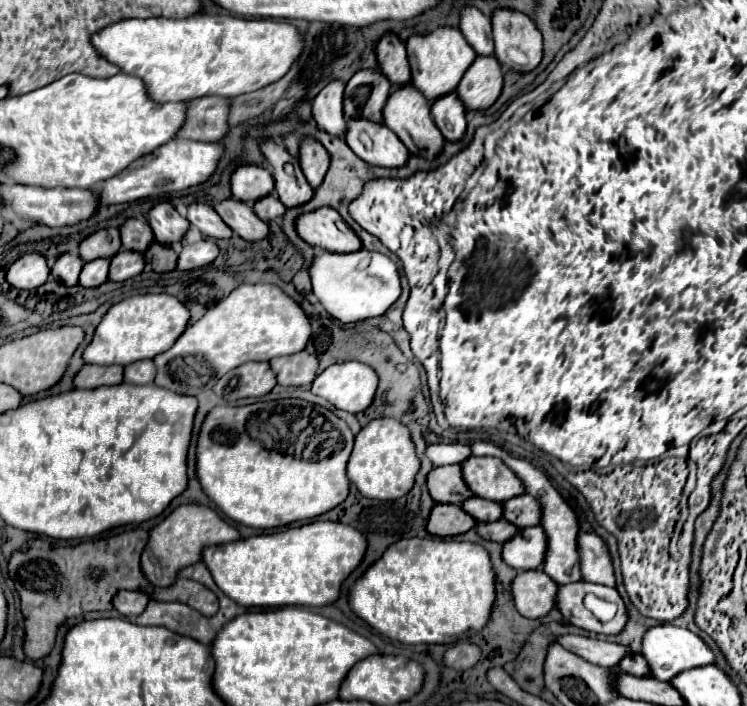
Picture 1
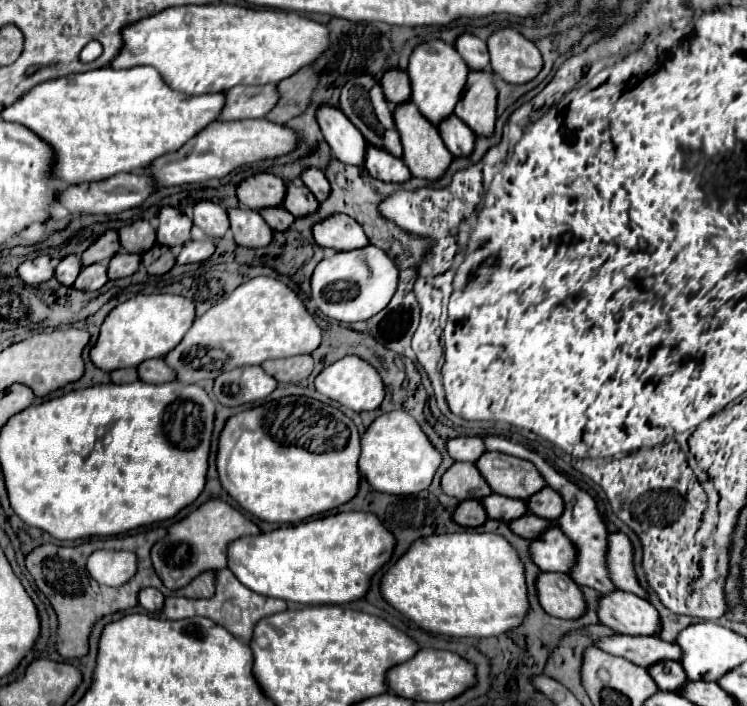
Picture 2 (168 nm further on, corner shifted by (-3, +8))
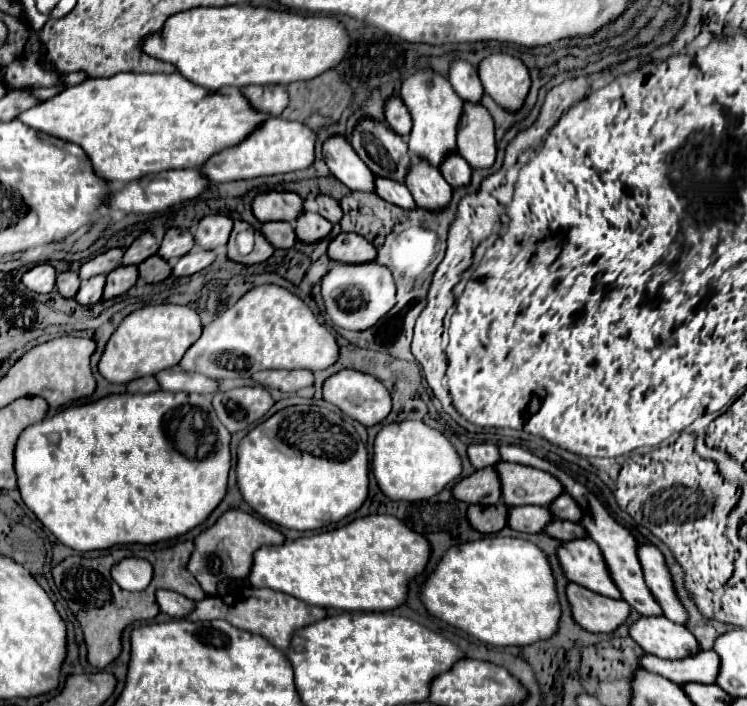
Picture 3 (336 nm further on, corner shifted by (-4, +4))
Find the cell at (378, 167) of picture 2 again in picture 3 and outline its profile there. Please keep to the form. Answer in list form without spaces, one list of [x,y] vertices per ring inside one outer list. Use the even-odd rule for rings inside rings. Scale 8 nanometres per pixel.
[[[376,178],[376,194],[390,202],[396,204],[398,208],[416,208],[412,194],[404,186],[404,182],[392,182],[388,178]]]

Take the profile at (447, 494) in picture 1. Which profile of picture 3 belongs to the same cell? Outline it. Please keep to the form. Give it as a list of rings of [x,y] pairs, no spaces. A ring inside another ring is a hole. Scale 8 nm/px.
[[[488,466],[474,472],[470,478],[464,478],[456,484],[452,494],[456,500],[462,500],[466,504],[484,504],[484,506],[498,504],[502,498],[498,470],[494,470],[494,466]]]

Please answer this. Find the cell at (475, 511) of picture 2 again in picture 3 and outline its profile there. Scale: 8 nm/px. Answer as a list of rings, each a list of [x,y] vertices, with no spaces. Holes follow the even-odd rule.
[[[470,506],[468,508],[470,524],[482,534],[496,534],[504,526],[508,526],[508,506]]]

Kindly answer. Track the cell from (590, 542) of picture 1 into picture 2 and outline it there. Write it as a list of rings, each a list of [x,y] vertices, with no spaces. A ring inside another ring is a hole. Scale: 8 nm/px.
[[[621,532],[609,534],[607,536],[607,576],[611,576],[611,582],[617,584],[619,590],[633,592],[645,598],[645,592],[637,584],[631,558],[633,558],[633,548],[629,538]]]

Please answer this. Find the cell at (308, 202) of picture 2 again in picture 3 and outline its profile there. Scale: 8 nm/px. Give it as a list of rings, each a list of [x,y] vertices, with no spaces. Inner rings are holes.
[[[304,212],[294,222],[294,226],[296,226],[298,240],[304,244],[316,244],[332,230],[332,224],[328,220],[324,220],[320,214],[310,214],[310,212]]]

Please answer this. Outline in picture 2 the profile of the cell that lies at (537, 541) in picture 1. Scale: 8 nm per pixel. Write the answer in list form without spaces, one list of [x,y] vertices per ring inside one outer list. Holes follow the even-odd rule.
[[[557,524],[547,528],[543,536],[537,536],[535,540],[531,540],[529,554],[531,554],[531,560],[543,572],[565,572],[567,574],[575,560],[575,548]]]

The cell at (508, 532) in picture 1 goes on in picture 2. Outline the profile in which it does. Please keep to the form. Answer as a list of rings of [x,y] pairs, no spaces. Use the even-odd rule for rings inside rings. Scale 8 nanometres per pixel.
[[[525,514],[525,516],[519,516],[517,520],[511,520],[507,526],[511,532],[515,532],[517,536],[521,538],[535,538],[539,536],[545,528],[549,528],[553,522],[549,520],[541,520],[539,516],[533,516],[533,514]]]

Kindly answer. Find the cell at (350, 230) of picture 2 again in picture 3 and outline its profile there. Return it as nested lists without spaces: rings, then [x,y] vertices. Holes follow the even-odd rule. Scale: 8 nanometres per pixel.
[[[340,234],[330,242],[328,258],[342,264],[366,264],[376,260],[376,248],[358,234]]]

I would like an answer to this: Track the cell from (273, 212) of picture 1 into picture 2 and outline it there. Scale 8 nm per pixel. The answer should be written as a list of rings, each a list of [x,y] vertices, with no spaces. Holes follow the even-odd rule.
[[[283,206],[281,208],[263,208],[259,214],[273,230],[287,230],[295,220],[295,216],[291,216],[291,212],[287,212]]]

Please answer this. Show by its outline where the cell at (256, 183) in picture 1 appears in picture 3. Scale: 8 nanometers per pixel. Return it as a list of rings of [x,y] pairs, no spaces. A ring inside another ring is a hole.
[[[266,192],[252,204],[254,216],[264,222],[292,222],[304,210],[304,200],[294,192]]]

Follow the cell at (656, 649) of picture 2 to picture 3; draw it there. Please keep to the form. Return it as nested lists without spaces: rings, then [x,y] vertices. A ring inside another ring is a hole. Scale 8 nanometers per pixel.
[[[698,652],[684,660],[662,660],[658,656],[646,654],[642,660],[648,672],[660,674],[676,684],[696,682],[696,684],[716,684],[716,672],[720,670],[720,656],[716,652]]]

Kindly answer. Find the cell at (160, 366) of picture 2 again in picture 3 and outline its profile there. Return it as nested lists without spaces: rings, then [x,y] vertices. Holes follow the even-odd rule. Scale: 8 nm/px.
[[[180,366],[162,370],[160,374],[156,374],[156,380],[160,382],[162,390],[170,390],[170,392],[198,392],[198,394],[214,394],[218,390],[218,382],[208,378],[208,376],[200,376],[194,372],[184,372]]]

